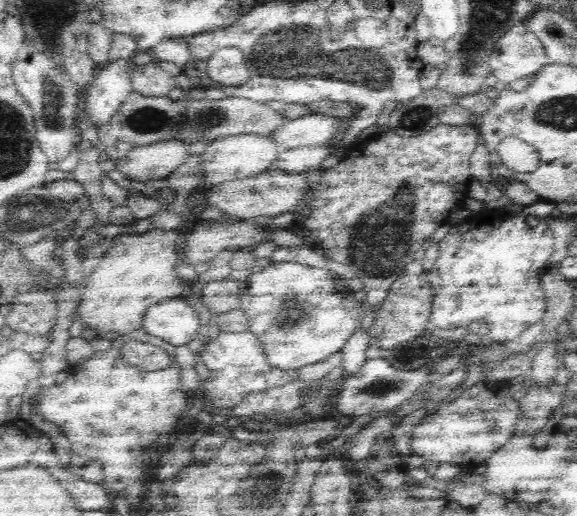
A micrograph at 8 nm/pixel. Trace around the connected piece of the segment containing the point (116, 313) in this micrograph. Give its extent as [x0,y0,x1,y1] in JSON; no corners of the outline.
[79,226,189,336]

